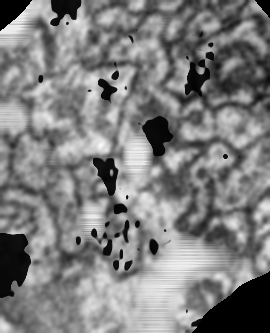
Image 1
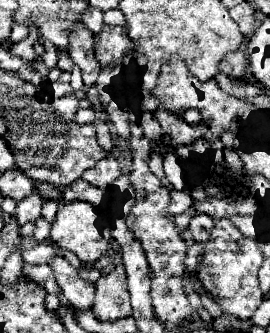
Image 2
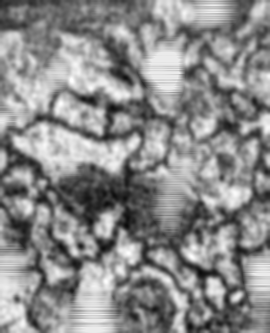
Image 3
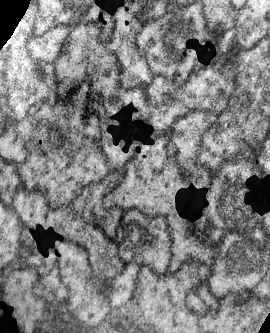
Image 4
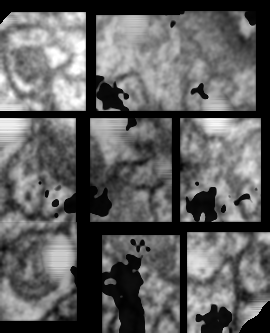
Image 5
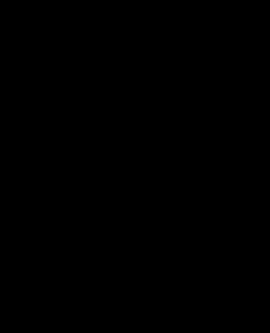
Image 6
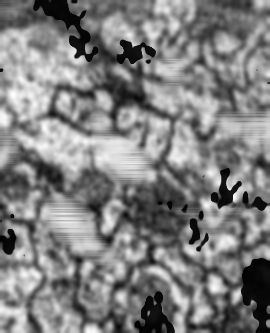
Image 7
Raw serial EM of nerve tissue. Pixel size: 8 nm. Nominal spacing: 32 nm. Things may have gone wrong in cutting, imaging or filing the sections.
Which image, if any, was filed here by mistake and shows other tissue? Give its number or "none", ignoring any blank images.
2

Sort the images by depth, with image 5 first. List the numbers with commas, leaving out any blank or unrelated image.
5, 3, 7, 1, 4

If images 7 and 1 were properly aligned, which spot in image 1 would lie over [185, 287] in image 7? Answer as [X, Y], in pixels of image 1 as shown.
[197, 52]

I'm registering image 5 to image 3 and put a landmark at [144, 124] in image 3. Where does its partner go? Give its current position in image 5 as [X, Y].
[161, 148]

